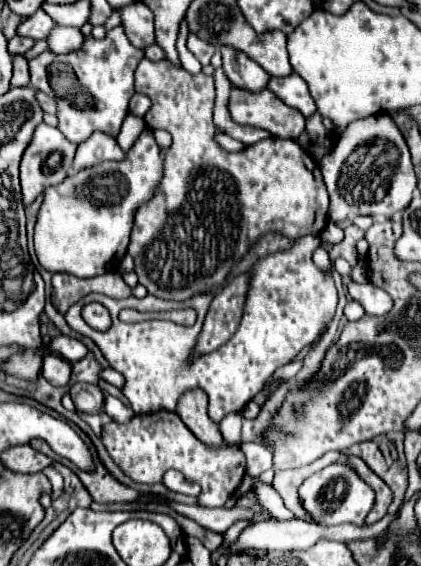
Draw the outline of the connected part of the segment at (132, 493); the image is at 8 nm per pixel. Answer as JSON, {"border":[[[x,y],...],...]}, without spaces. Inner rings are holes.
{"border":[[[94,455],[94,461],[96,461],[96,473],[78,471],[76,475],[80,477],[80,481],[84,483],[84,487],[88,489],[88,493],[96,503],[134,503],[140,497],[144,497],[144,493],[116,481],[108,473],[108,469],[98,461],[96,455]]]}

